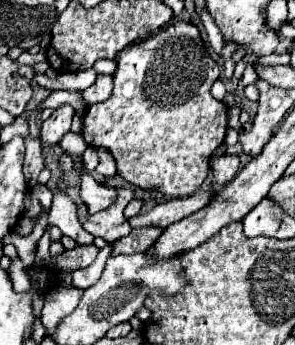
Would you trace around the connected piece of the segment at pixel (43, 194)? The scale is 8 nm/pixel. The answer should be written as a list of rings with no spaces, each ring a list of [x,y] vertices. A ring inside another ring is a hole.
[[[37,184],[31,191],[32,195],[37,198],[40,204],[49,210],[52,204],[53,193],[50,191],[45,184]]]

